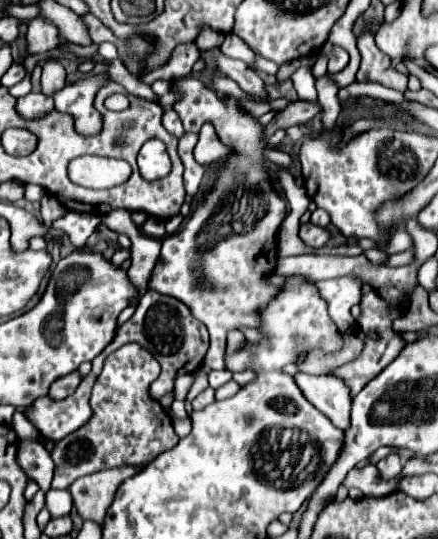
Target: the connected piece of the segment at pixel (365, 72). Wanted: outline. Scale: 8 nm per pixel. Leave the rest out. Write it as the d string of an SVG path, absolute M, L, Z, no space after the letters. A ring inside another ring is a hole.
M370 23L358 37L356 37L356 47L360 51L360 69L356 73L356 81L376 81L380 85L398 89L398 91L406 91L406 83L408 83L408 75L398 73L396 69L392 69L392 59L382 53L376 43L374 43L374 27L376 23Z

